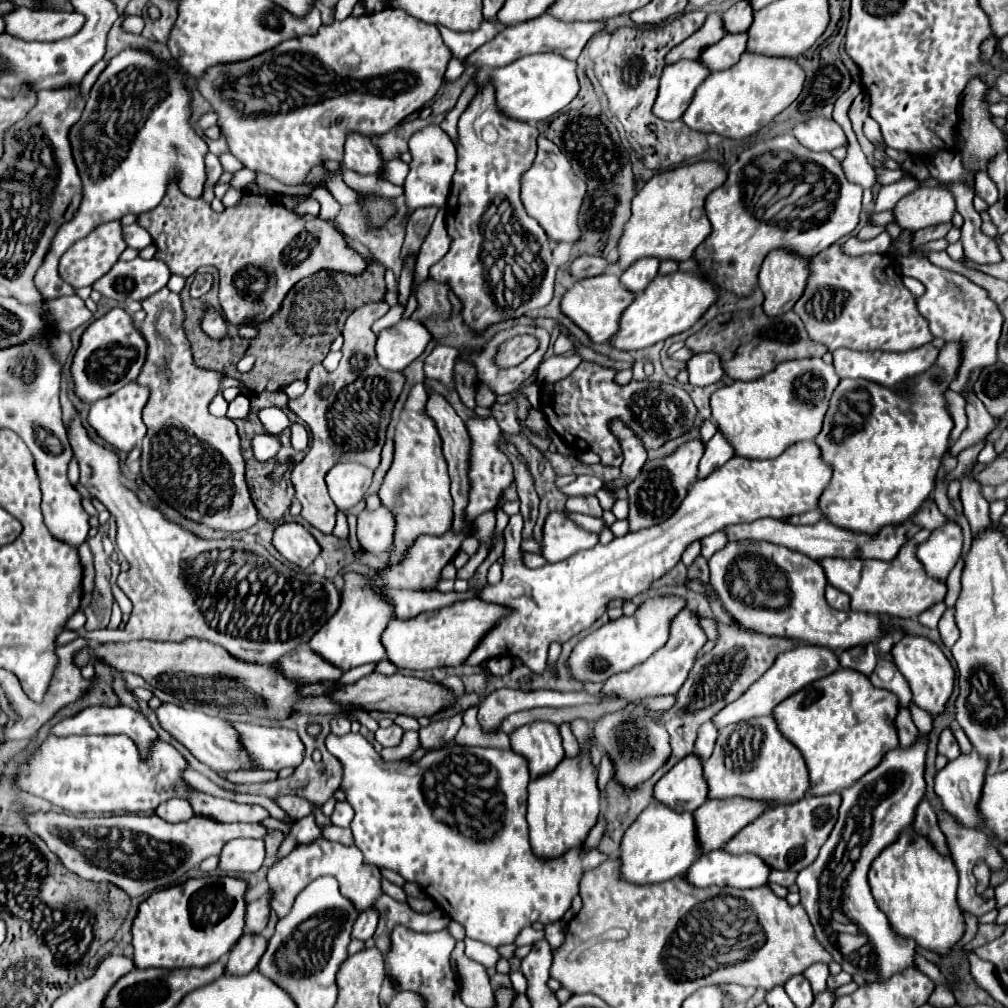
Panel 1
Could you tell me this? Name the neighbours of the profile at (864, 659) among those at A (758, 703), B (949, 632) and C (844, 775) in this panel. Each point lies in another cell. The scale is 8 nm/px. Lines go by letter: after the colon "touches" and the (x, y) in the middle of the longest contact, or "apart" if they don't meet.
A: touches (837, 659)
B: apart
C: touches (855, 669)

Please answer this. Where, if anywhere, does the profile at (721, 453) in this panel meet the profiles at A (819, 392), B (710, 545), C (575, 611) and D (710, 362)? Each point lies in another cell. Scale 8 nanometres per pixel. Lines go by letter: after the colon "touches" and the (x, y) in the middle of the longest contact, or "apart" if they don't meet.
A: touches (727, 441)
B: apart
C: touches (715, 468)
D: apart

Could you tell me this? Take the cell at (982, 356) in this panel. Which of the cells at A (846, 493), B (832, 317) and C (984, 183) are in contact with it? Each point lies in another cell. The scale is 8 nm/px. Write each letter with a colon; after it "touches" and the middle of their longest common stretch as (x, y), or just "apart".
A: touches (959, 360)
B: touches (924, 318)
C: apart

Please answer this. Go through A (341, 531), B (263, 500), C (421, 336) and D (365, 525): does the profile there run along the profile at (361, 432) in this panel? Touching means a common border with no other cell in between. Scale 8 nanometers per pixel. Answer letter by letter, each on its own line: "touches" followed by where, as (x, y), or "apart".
A: touches (334, 521)
B: touches (292, 486)
C: touches (379, 362)
D: apart

